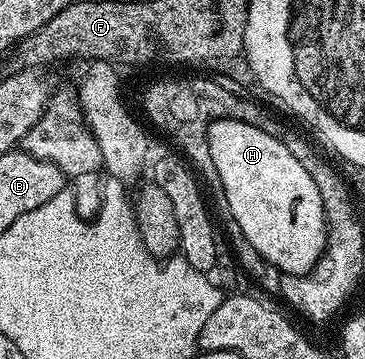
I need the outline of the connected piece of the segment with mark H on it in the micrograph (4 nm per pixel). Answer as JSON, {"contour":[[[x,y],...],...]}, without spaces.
{"contour":[[[216,119],[209,124],[209,148],[213,170],[216,178],[221,178],[221,191],[229,206],[227,214],[239,221],[243,237],[247,237],[259,254],[282,273],[308,275],[325,251],[327,224],[323,197],[319,197],[319,185],[315,185],[313,175],[303,169],[299,157],[295,157],[295,153],[291,153],[291,149],[287,149],[278,136],[263,133],[263,129],[238,119]]]}

